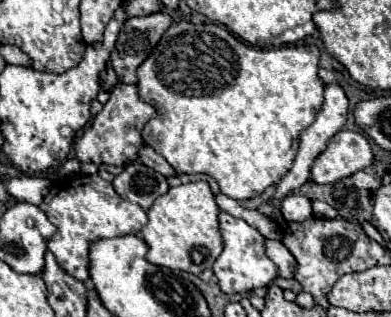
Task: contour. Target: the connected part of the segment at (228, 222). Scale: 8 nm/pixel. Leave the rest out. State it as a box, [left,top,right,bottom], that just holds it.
[213,211,277,293]

